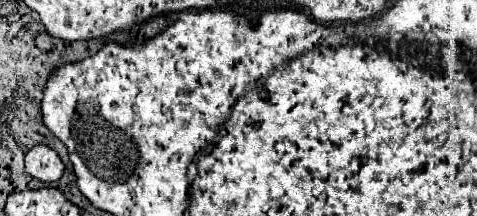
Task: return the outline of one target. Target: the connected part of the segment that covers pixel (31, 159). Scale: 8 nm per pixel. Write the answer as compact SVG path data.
M38 144L26 154L26 172L42 182L56 182L64 172L64 162L56 150L46 144Z

